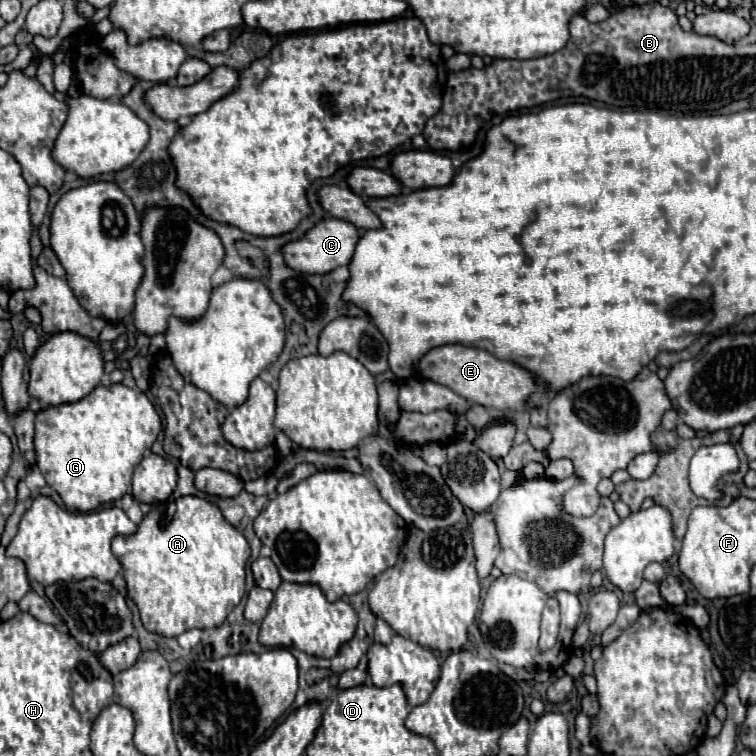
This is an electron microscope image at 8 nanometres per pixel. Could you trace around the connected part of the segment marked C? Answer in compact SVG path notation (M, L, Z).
M324 218L318 224L314 224L300 240L292 240L280 248L284 262L288 268L296 272L306 272L306 274L328 274L336 266L348 266L356 242L360 238L360 232L344 220L338 218Z

